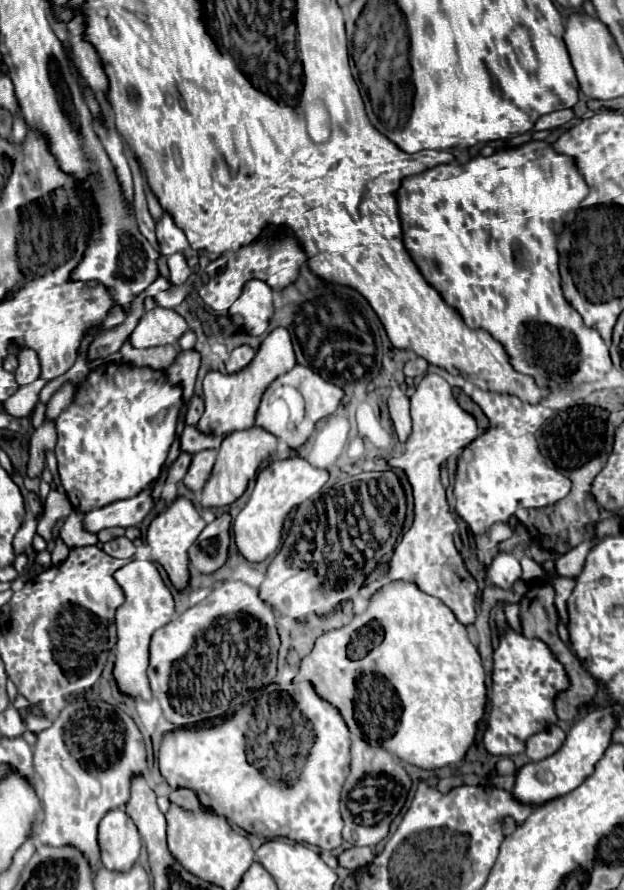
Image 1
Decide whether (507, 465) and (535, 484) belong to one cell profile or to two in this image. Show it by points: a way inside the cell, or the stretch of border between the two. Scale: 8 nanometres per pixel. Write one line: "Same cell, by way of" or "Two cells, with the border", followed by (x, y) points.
Same cell, by way of (519, 480)

